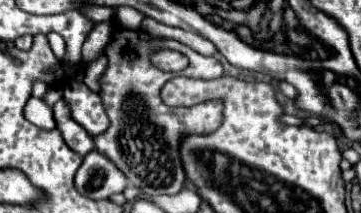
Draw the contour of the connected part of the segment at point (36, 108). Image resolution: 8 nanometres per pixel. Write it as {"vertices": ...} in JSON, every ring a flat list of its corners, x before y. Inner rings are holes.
{"vertices":[[31,97,29,103,25,105,25,117,33,125,41,129,55,129,55,119,53,119,53,109,49,105,43,105,43,99]]}

